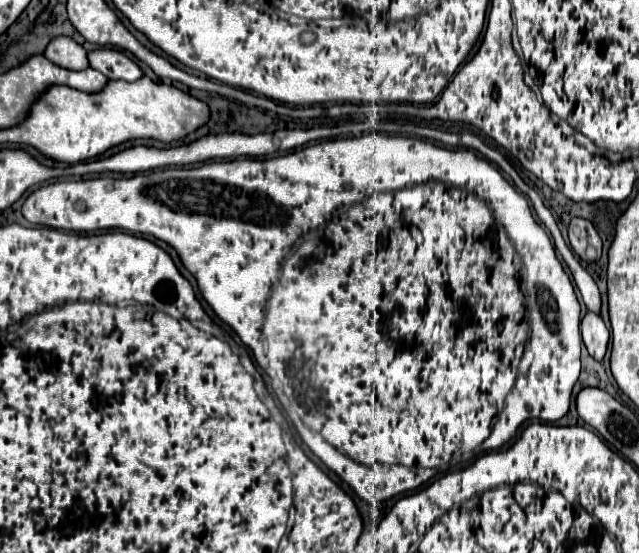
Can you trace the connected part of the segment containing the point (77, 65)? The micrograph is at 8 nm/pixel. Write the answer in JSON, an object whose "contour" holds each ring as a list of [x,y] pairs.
{"contour":[[[54,37],[46,51],[44,51],[46,59],[50,59],[52,63],[64,67],[64,69],[72,69],[72,71],[80,71],[88,67],[88,59],[86,59],[86,51],[82,45],[78,45],[74,39],[70,37]]]}

